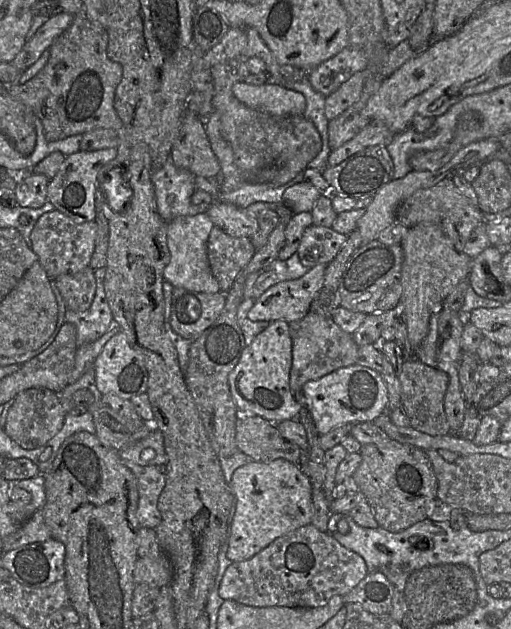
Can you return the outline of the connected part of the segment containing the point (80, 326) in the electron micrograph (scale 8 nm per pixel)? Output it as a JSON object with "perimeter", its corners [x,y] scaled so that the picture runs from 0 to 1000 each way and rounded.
{"perimeter":[[[207,424],[184,429],[188,466],[176,490],[164,496],[127,494],[127,512],[145,517],[153,552],[180,545],[225,517],[207,475],[204,444]]]}

